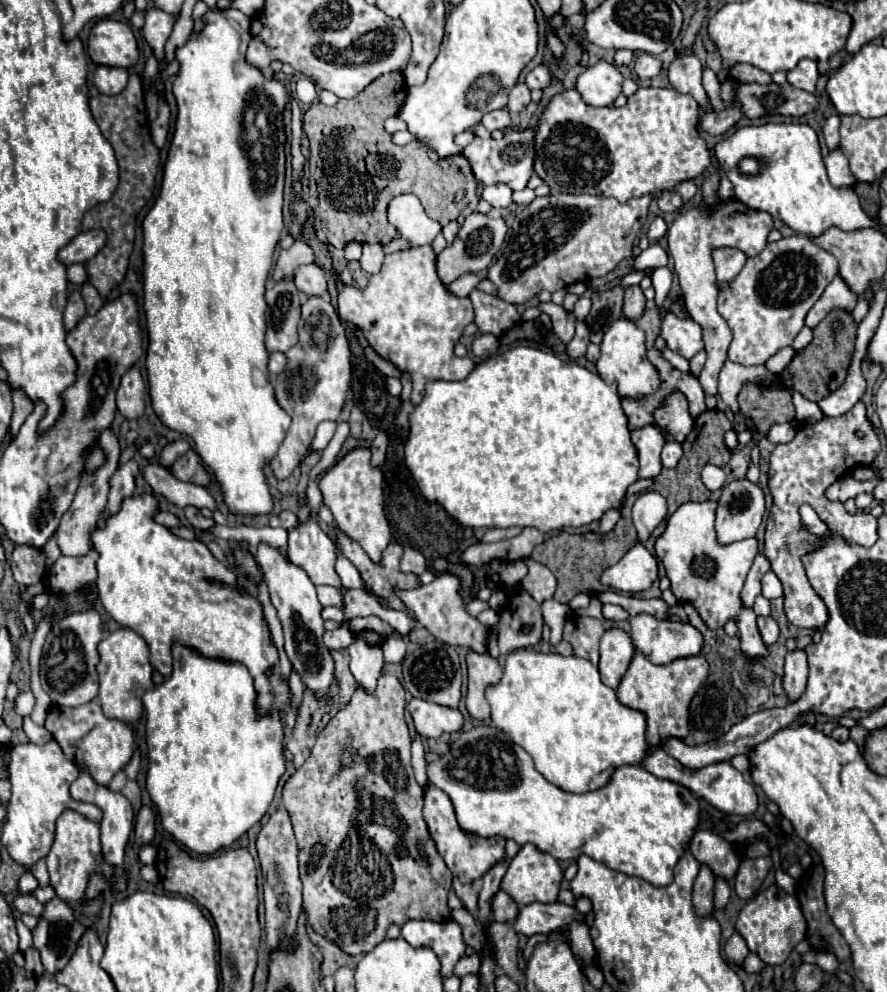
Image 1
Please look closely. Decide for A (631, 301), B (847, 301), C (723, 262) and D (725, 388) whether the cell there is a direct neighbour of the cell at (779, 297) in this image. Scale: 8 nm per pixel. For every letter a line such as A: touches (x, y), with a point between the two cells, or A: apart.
A: apart
B: touches (819, 298)
C: touches (736, 275)
D: touches (743, 364)

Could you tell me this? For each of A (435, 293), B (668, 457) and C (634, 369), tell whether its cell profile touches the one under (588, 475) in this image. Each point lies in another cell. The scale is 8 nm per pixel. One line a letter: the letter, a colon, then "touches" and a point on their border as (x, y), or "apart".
A: touches (444, 380)
B: apart
C: touches (609, 383)

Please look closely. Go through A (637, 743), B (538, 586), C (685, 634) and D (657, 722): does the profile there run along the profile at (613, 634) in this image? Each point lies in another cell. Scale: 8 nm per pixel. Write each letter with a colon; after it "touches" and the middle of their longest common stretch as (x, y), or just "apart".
A: touches (602, 681)
B: apart
C: touches (632, 643)
D: touches (625, 672)

